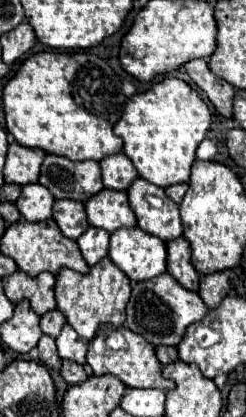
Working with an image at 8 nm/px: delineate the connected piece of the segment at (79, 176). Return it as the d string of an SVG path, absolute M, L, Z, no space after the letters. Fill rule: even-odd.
M51 153L43 159L39 183L45 185L55 199L75 201L87 201L103 189L97 161L69 161Z

